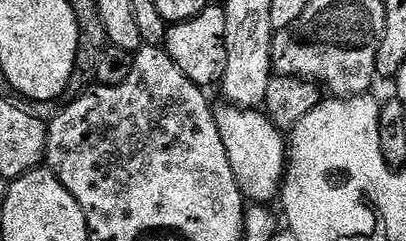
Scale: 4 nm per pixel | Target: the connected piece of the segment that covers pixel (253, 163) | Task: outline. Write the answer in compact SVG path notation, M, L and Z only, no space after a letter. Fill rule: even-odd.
M230 103L216 104L215 122L221 131L221 143L225 143L225 151L229 159L229 167L233 167L233 175L239 184L239 190L242 191L244 198L251 203L271 203L275 197L280 196L281 190L285 184L285 174L289 169L289 145L285 140L284 134L271 121L266 112L258 108L241 109L238 105Z

